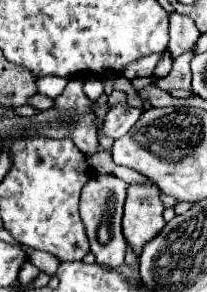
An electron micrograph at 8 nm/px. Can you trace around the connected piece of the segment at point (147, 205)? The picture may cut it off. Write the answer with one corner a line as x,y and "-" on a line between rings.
153,181
133,183
127,187
123,235
137,253
141,253
143,245
151,241
165,225
163,209
161,191
157,191

